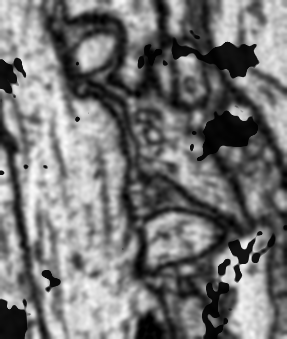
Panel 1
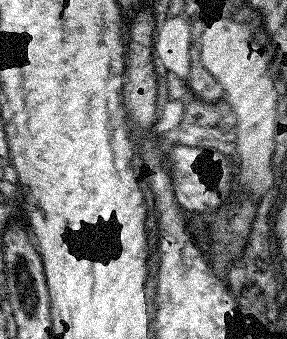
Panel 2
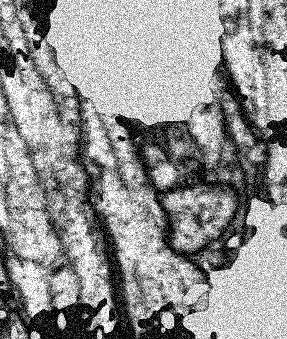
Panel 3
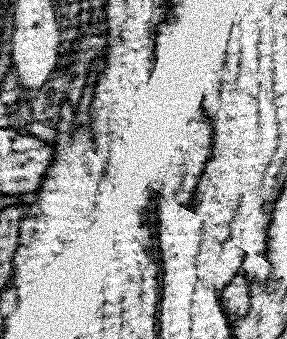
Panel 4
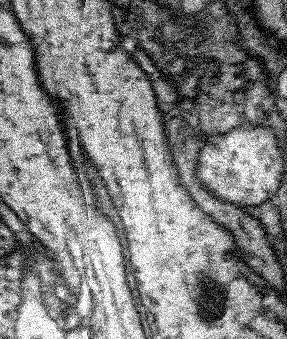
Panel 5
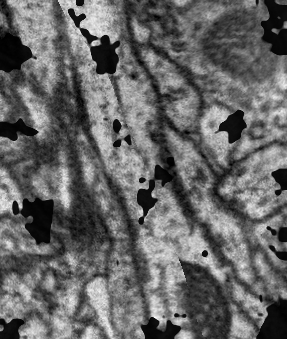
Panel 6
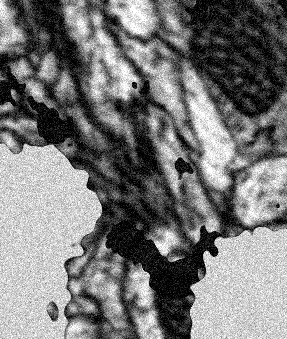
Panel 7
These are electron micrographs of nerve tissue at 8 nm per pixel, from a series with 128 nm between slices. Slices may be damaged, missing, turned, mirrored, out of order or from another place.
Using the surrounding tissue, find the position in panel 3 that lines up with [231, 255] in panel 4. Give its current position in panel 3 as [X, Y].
[34, 300]

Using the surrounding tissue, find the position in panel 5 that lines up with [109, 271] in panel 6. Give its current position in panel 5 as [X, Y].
[102, 234]

